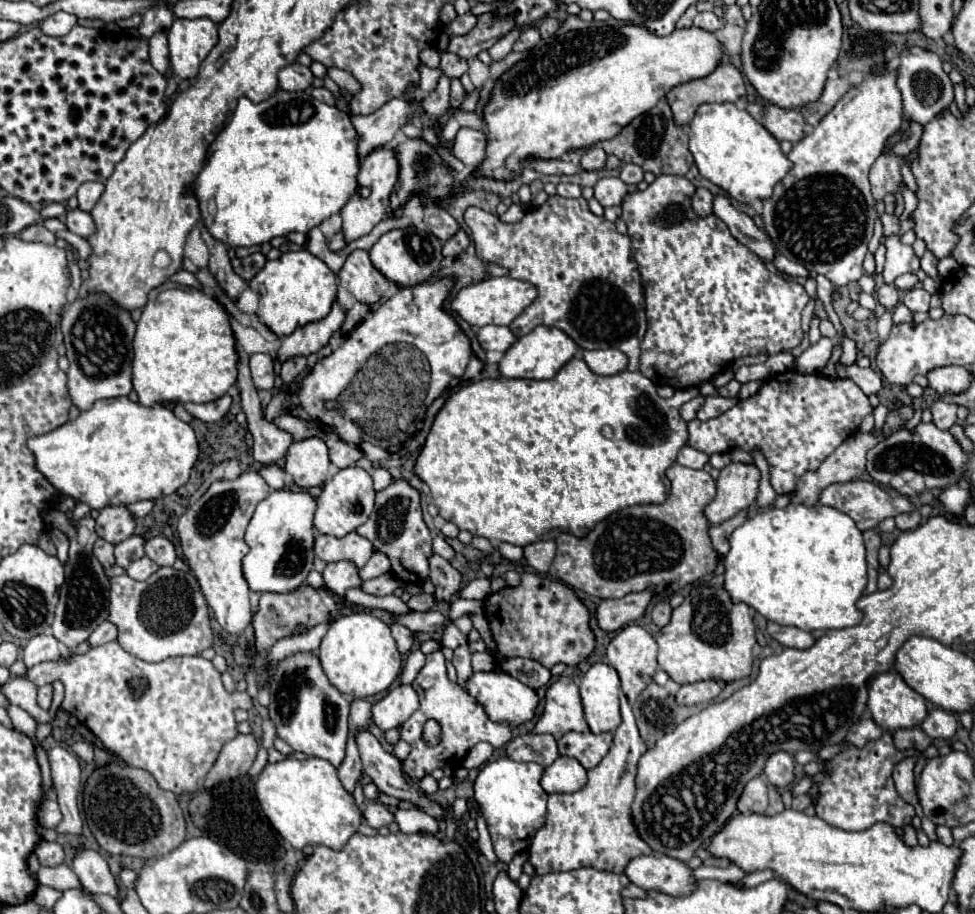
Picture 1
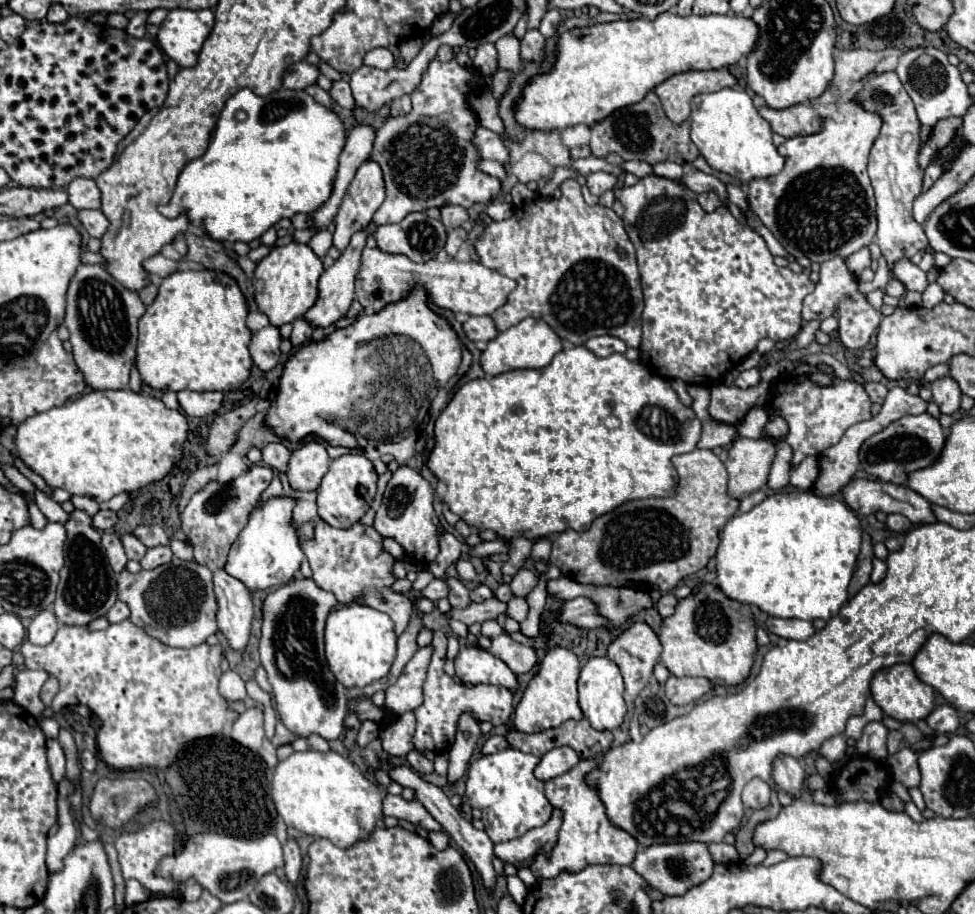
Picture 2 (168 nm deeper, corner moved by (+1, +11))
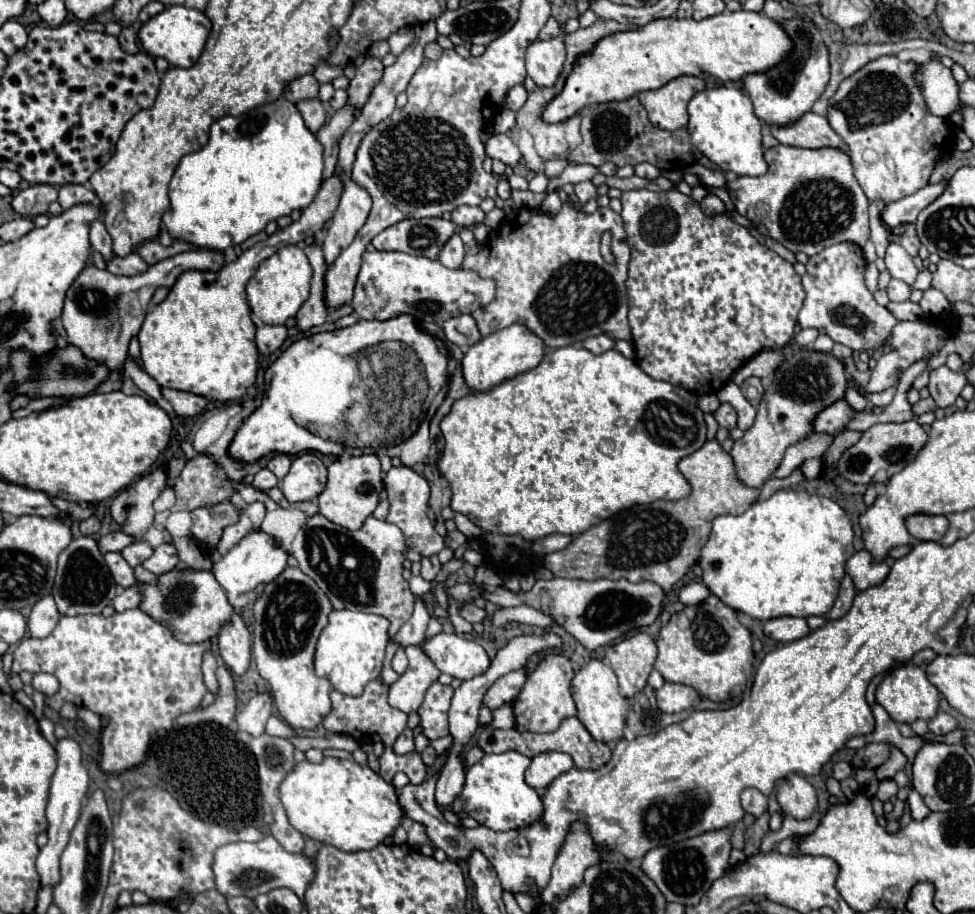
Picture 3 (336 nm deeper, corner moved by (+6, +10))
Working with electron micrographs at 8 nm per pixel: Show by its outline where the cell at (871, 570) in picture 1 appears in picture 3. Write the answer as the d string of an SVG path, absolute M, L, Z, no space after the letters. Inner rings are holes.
M845 576L845 578L841 580L839 596L837 596L837 600L835 600L833 608L825 614L825 618L827 618L827 620L843 618L843 616L849 612L849 608L851 608L851 604L853 604L853 598L855 598L855 586L853 586L851 578L849 578L849 576Z

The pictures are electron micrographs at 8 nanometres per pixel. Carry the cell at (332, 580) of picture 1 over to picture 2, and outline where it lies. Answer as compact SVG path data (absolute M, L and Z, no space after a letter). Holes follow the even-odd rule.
M318 521L316 529L314 529L314 539L312 541L302 539L302 549L304 549L304 553L306 553L308 561L310 561L310 567L312 567L312 573L314 573L312 579L314 579L314 583L318 587L322 587L326 591L332 591L340 603L348 603L348 601L352 601L356 597L364 597L364 605L370 605L376 611L386 613L394 621L396 635L404 633L404 629L410 623L410 615L414 611L414 605L412 605L412 601L408 597L404 597L400 593L394 593L390 589L390 583L394 581L394 577L390 575L394 559L388 553L382 551L382 535L374 527L354 523L350 529L336 529L336 527L330 527L326 521Z

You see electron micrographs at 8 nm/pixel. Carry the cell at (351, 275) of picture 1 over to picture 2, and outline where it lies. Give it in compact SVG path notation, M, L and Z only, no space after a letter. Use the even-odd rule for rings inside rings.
M364 247L360 259L360 271L356 275L356 299L362 303L366 313L376 313L384 305L400 301L414 285L422 285L438 307L450 309L454 313L468 313L468 315L490 315L494 309L506 303L506 297L518 287L518 283L510 277L500 275L494 269L484 267L476 261L458 261L448 259L444 263L430 259L426 263L414 263L404 255L390 255L376 249Z

